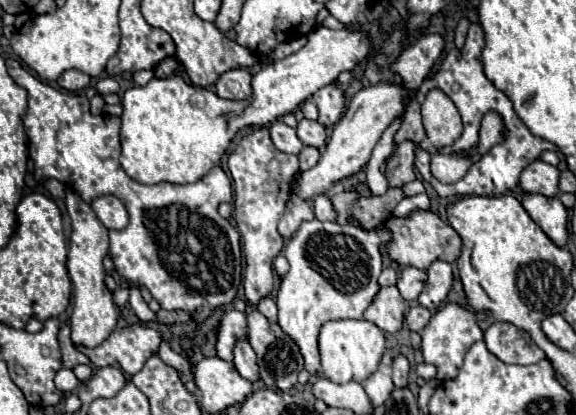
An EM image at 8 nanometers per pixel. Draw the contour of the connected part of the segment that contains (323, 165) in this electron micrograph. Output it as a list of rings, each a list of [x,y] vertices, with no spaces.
[[[379,83],[379,85],[371,85],[371,87],[361,89],[351,99],[343,119],[335,125],[319,163],[315,167],[311,167],[309,171],[303,171],[299,175],[297,195],[305,201],[311,201],[317,195],[329,191],[335,183],[339,183],[339,181],[355,175],[357,171],[361,171],[367,165],[371,151],[377,145],[377,141],[381,139],[383,131],[389,127],[389,123],[397,115],[403,113],[405,93],[407,93],[407,89],[403,85],[391,85],[391,83]]]

